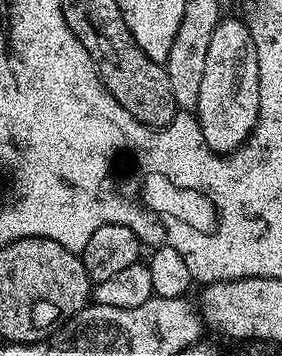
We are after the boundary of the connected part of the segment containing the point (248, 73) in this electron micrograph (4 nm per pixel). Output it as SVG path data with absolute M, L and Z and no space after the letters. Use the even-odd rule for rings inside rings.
M223 18L215 26L215 32L211 34L211 42L207 45L207 62L203 69L203 82L199 82L199 102L195 109L201 133L212 152L222 154L234 152L253 133L253 127L259 114L260 77L261 58L249 33L248 23L244 19L229 20L229 18Z

